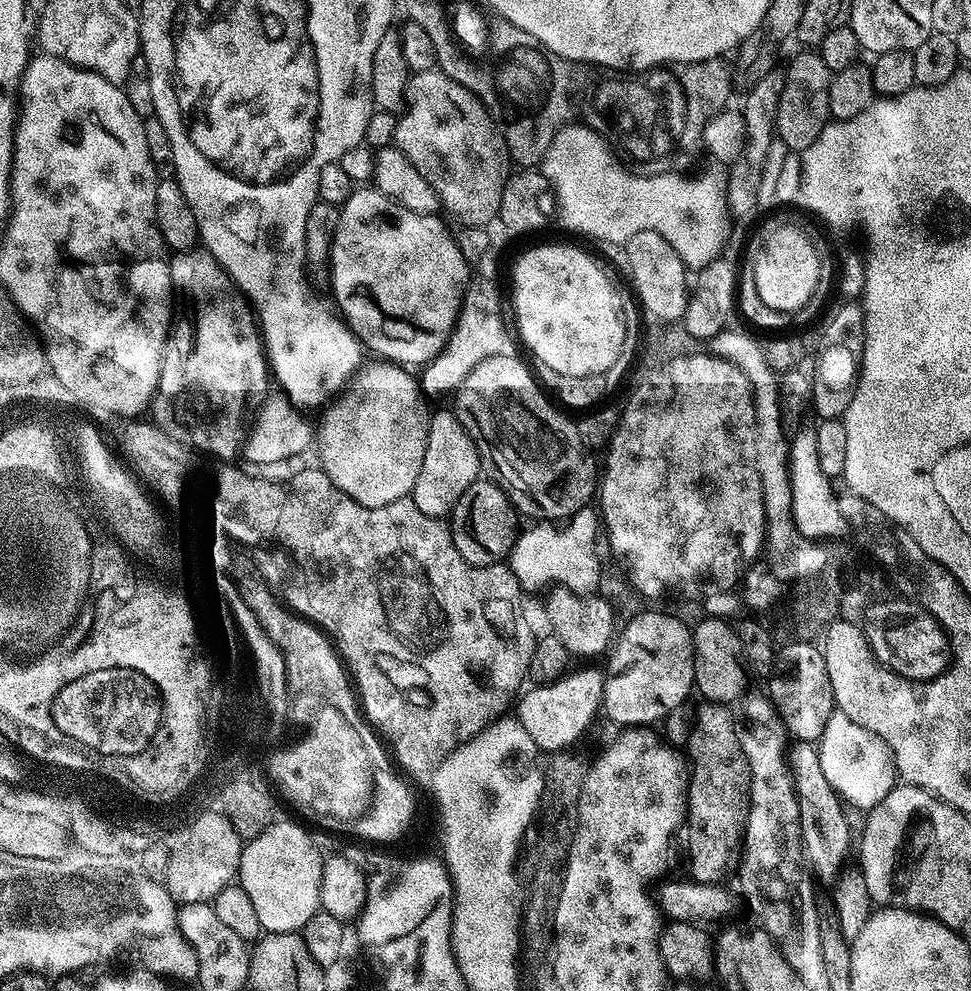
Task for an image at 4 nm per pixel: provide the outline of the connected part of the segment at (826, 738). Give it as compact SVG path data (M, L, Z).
M839 710L830 714L830 722L826 722L826 730L822 730L822 738L818 741L818 751L822 774L826 774L826 782L830 782L845 805L853 804L861 810L878 806L898 783L890 746L886 746L878 734L866 730L866 726L858 726L858 722L846 718Z

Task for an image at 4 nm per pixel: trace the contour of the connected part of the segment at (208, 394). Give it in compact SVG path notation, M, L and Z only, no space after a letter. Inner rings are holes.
M193 250L175 253L168 269L172 275L172 290L178 301L178 311L164 347L160 381L156 390L176 394L168 400L153 396L150 405L153 416L151 419L170 439L177 440L180 444L192 442L192 450L197 453L209 452L220 460L228 460L235 452L237 455L241 451L253 419L250 410L261 407L262 400L256 396L256 392L264 396L260 390L260 364L266 360L266 351L258 333L258 324L243 292L209 252Z

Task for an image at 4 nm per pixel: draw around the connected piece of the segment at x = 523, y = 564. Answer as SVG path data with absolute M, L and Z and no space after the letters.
M589 506L587 508L579 508L578 511L565 523L563 526L557 526L552 522L536 522L533 523L533 528L528 528L519 533L516 537L516 544L512 547L512 554L510 557L510 567L513 574L518 578L521 589L528 590L528 588L540 588L543 584L547 586L563 586L571 589L572 592L579 592L581 594L592 594L600 587L600 573L602 571L600 566L600 557L598 555L598 512L595 507Z

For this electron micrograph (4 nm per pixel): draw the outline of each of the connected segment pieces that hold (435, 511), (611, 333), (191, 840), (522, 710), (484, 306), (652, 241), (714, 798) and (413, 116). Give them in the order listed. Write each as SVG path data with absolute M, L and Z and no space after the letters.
M455 411L432 412L428 417L426 458L422 458L422 470L418 470L418 482L414 482L410 499L422 514L444 518L452 507L466 494L466 490L481 479L480 455L462 422L458 422Z
M540 244L537 248L528 248L516 260L512 268L512 300L516 303L516 324L520 327L520 336L524 344L533 352L536 360L546 362L550 370L558 370L558 374L598 374L606 373L614 365L618 358L619 350L622 349L624 316L623 306L617 303L617 285L612 285L612 280L600 269L600 264L592 256L587 256L580 248L572 244Z
M205 816L168 859L166 887L169 895L177 905L211 902L226 885L237 879L241 851L242 841L234 827L228 828L220 816Z
M584 668L581 672L572 670L553 684L529 687L529 692L525 691L519 697L515 705L516 712L514 708L515 719L520 721L522 730L534 738L541 753L571 749L575 740L591 726L592 719L596 712L598 716L604 703L604 677L605 673L601 669L600 672L596 668Z
M473 275L464 290L464 301L460 304L460 316L456 319L456 329L443 351L423 365L418 383L425 393L440 396L443 392L455 393L460 383L482 362L491 356L502 356L513 351L508 328L504 325L504 308L500 305L500 288L488 276Z
M638 230L634 238L622 245L624 260L628 263L628 272L632 275L630 288L644 297L644 309L653 321L683 321L684 294L690 290L690 272L684 267L682 258L678 258L678 250L662 238L662 234L654 234L654 230Z
M704 702L686 745L690 765L688 778L688 868L697 884L718 884L733 875L742 857L744 831L748 822L750 770L736 733L736 717L731 707Z
M436 68L411 73L408 78L406 107L399 113L396 122L394 144L402 154L406 154L406 158L410 158L410 162L414 162L414 170L418 170L422 178L426 178L426 182L438 194L441 209L445 213L448 211L457 220L457 225L483 228L499 217L502 190L513 171L514 161L508 152L503 134L492 121L483 99L477 93L454 82L454 78Z

